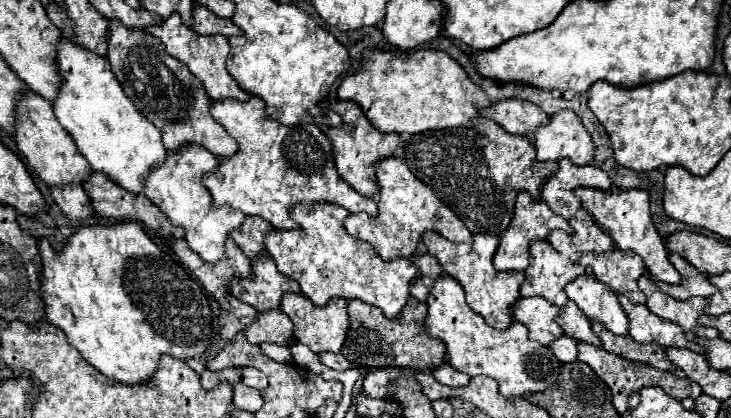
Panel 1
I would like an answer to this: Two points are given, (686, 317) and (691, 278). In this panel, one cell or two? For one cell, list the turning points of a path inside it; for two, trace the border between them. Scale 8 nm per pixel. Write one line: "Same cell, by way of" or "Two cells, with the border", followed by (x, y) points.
Two cells, with the border (655, 281), (656, 286), (658, 286), (658, 288), (662, 292), (664, 292), (664, 294), (667, 294), (672, 298), (688, 299), (693, 297), (707, 297)

